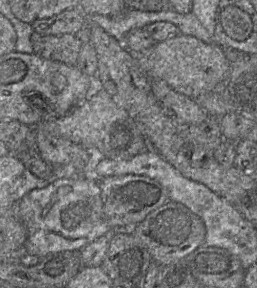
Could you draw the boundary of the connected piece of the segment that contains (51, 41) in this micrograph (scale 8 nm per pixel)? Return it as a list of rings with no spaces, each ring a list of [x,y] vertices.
[[[33,32],[34,52],[44,59],[77,67],[78,56],[84,43],[76,34],[41,35]]]

